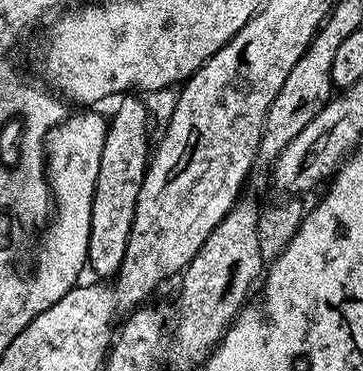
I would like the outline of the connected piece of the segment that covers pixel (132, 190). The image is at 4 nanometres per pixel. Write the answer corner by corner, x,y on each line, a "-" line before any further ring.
125,94
118,99
120,101
108,119
105,142
101,150
93,208
90,210
87,247
88,267
99,275
96,276
99,278
114,277
119,271
151,152
151,142
147,140
147,108
138,98
141,99
135,94

